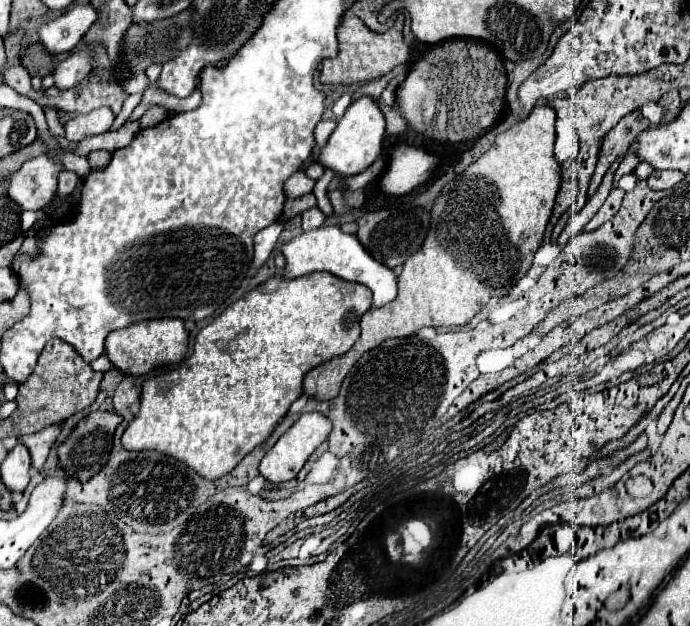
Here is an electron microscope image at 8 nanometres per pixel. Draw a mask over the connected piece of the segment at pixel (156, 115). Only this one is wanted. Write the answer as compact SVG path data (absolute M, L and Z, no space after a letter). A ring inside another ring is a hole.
M149 106L147 112L141 116L139 124L141 124L141 128L149 128L149 126L163 122L167 116L169 116L169 112L167 112L165 106Z

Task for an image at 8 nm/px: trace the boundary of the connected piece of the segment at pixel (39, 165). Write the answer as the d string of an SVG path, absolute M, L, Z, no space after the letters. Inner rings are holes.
M47 156L27 160L9 180L9 198L23 210L43 210L57 194L57 176L63 170L59 162Z

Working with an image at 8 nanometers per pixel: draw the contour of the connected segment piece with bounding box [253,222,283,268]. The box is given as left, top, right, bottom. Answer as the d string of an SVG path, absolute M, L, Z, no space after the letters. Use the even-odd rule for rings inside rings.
M273 222L271 226L267 226L267 228L263 228L263 230L259 230L255 234L255 258L253 258L255 268L265 264L265 260L273 252L273 246L275 246L281 230L283 230L283 224L281 222Z

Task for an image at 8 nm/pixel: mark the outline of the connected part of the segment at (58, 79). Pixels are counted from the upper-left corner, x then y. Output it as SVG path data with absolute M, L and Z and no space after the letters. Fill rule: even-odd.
M79 50L79 52L71 54L63 62L59 62L55 68L55 74L53 74L55 88L61 88L61 90L73 88L89 74L89 70L91 70L91 60L89 60L87 52Z

